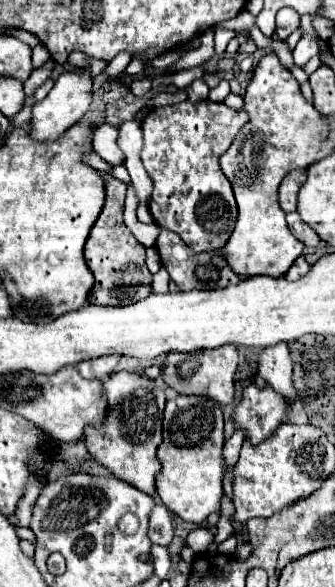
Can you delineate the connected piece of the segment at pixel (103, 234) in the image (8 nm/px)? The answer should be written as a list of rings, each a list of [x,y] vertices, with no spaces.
[[[102,173],[106,179],[106,203],[90,231],[84,247],[84,259],[94,275],[94,287],[88,295],[92,305],[128,305],[152,293],[152,273],[146,269],[146,247],[136,241],[132,231],[124,225],[122,211],[126,199],[126,183]]]

